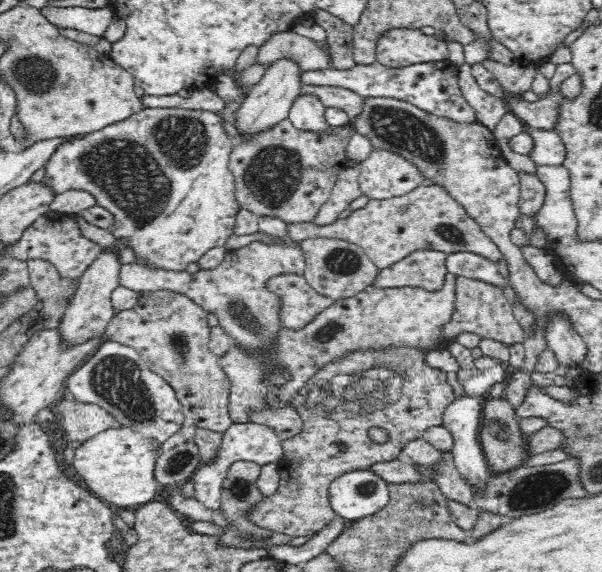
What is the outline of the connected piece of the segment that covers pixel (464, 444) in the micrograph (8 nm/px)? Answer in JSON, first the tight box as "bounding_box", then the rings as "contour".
{"bounding_box":[442,396,491,491],"contour":[[[458,396],[454,402],[451,402],[443,412],[442,424],[453,438],[453,447],[451,455],[455,462],[455,467],[461,476],[470,479],[472,485],[476,485],[480,491],[483,491],[485,480],[491,475],[489,466],[479,441],[479,429],[481,410],[483,407],[484,396]]]}

